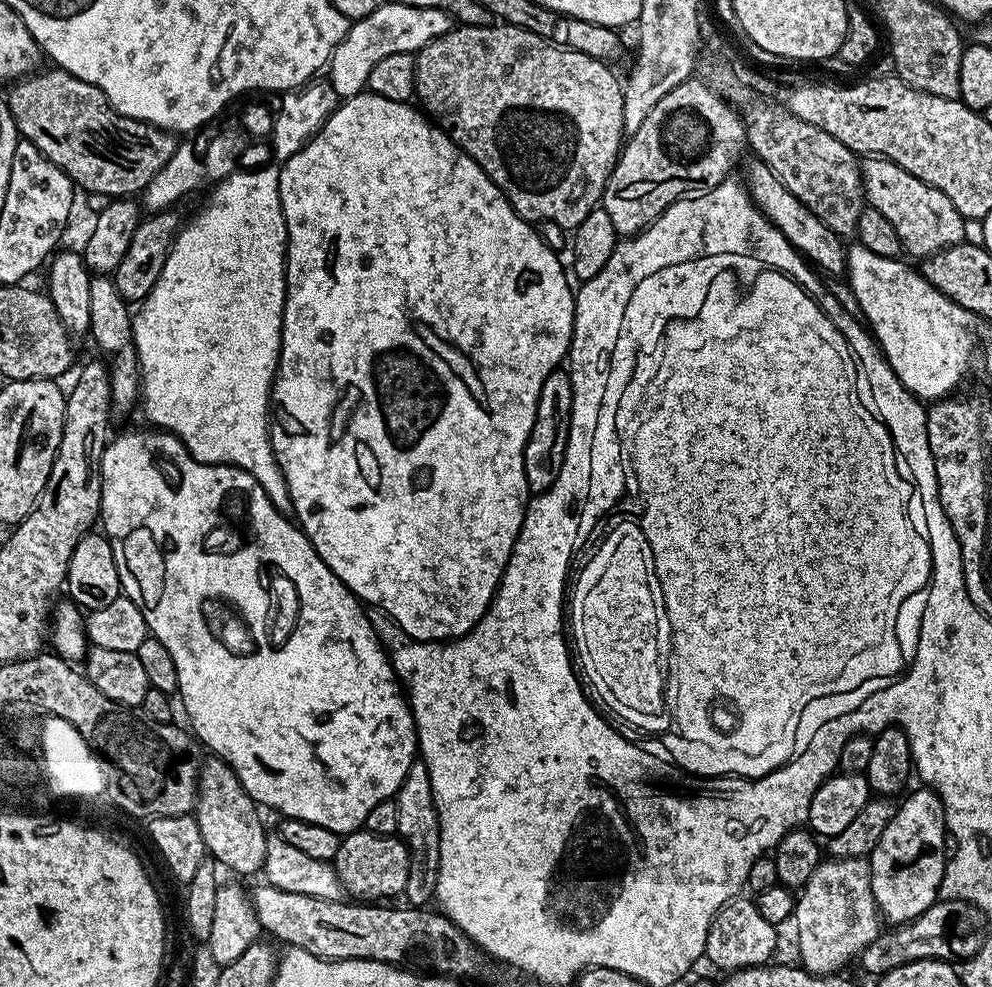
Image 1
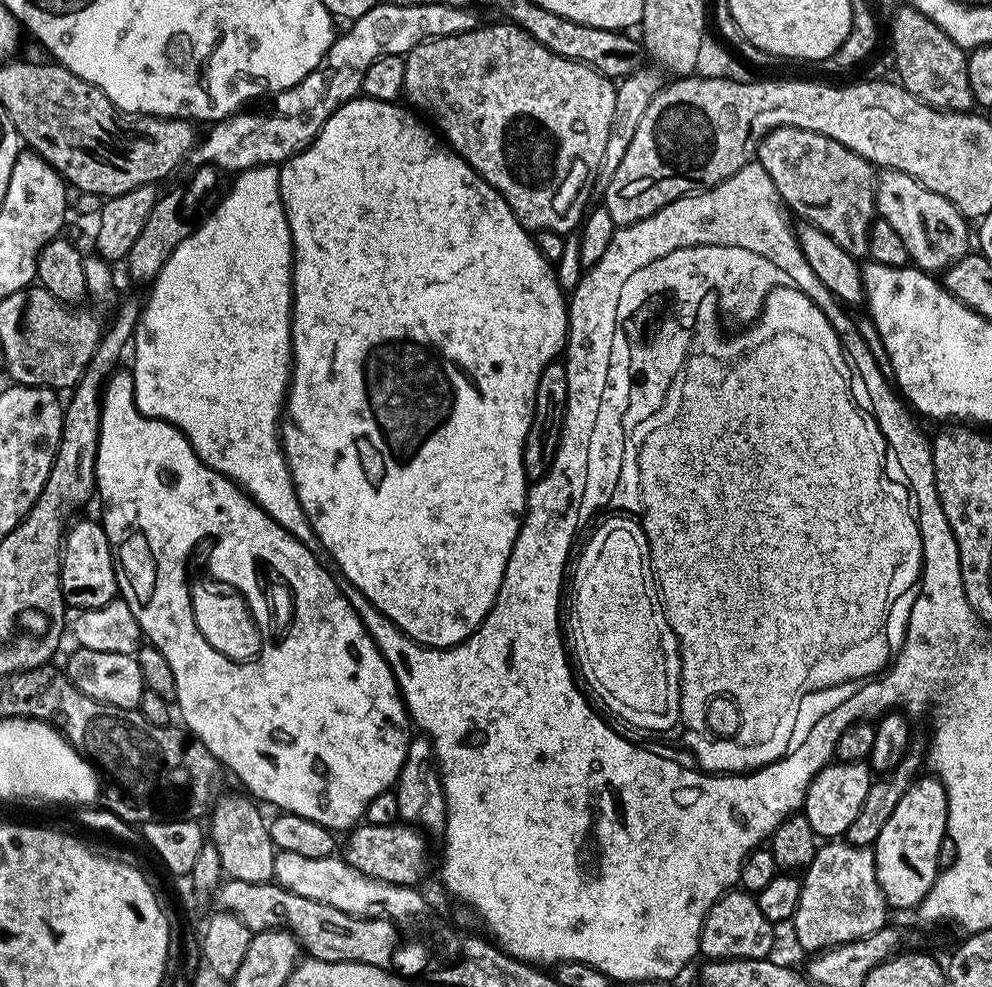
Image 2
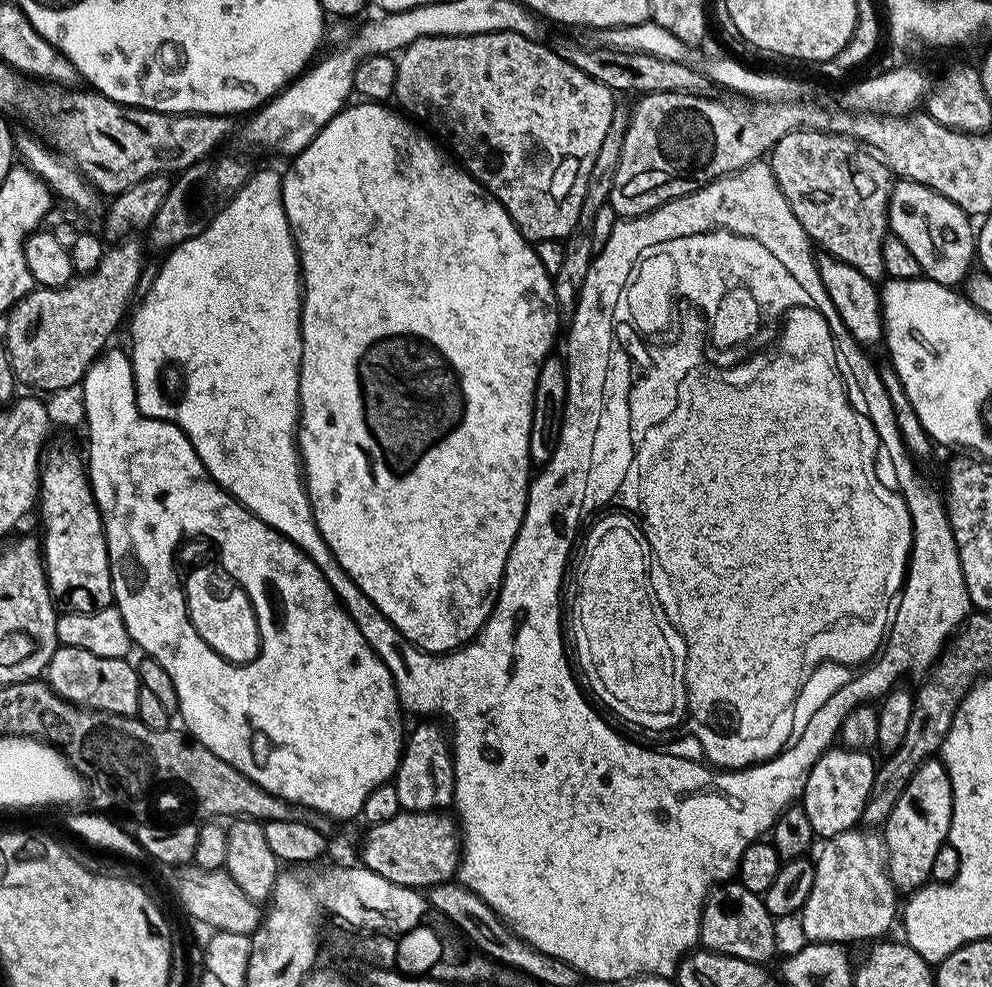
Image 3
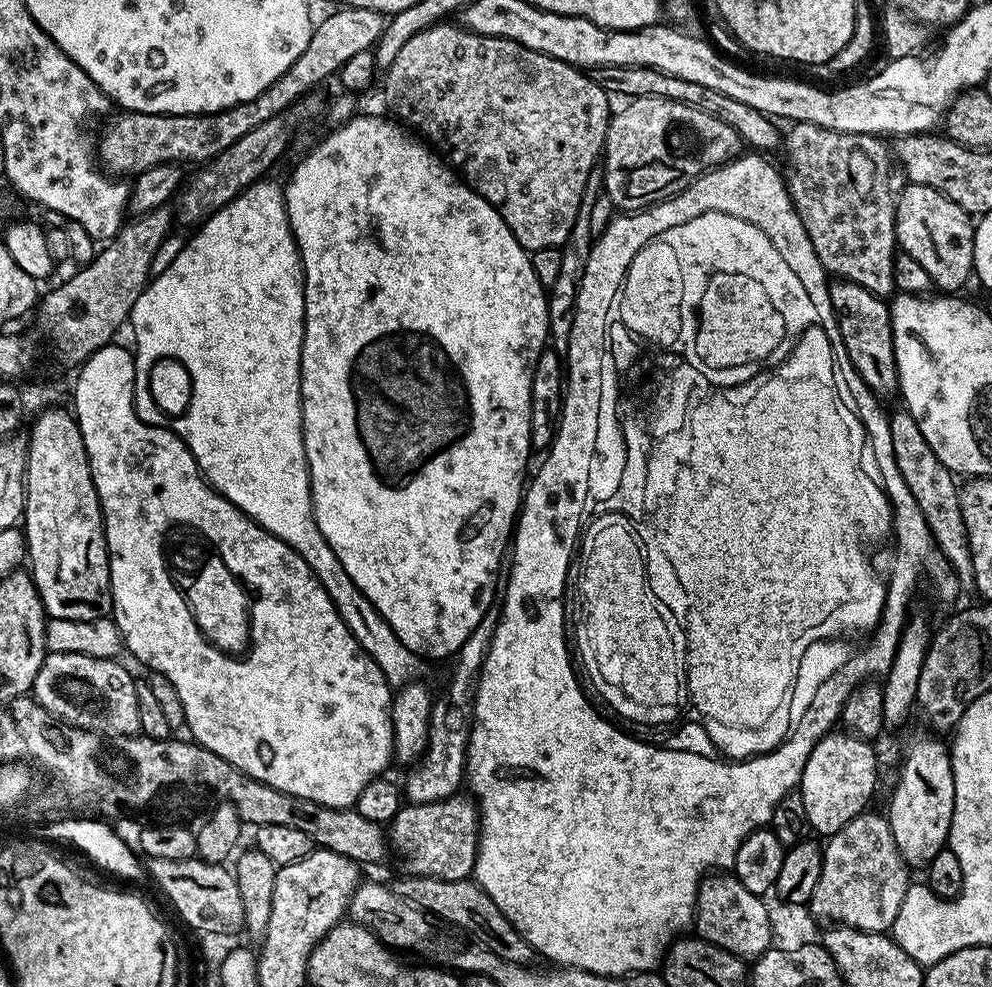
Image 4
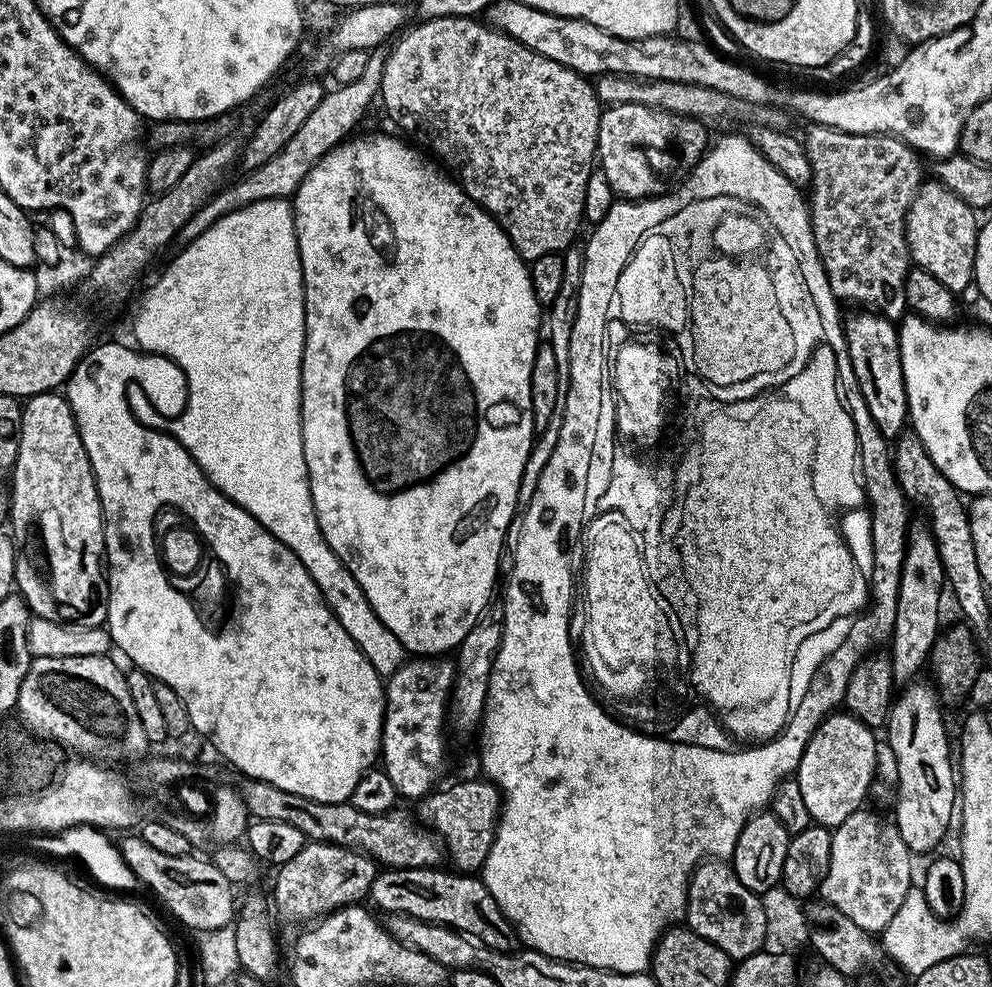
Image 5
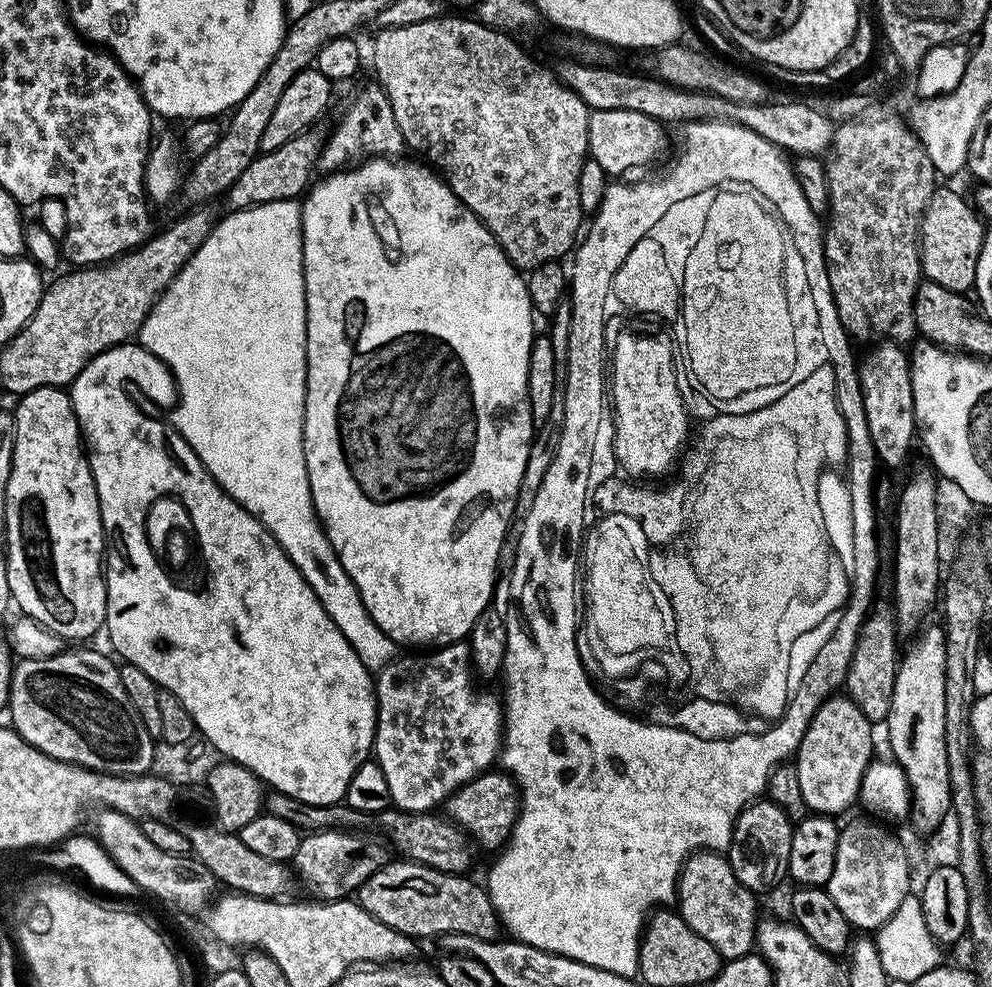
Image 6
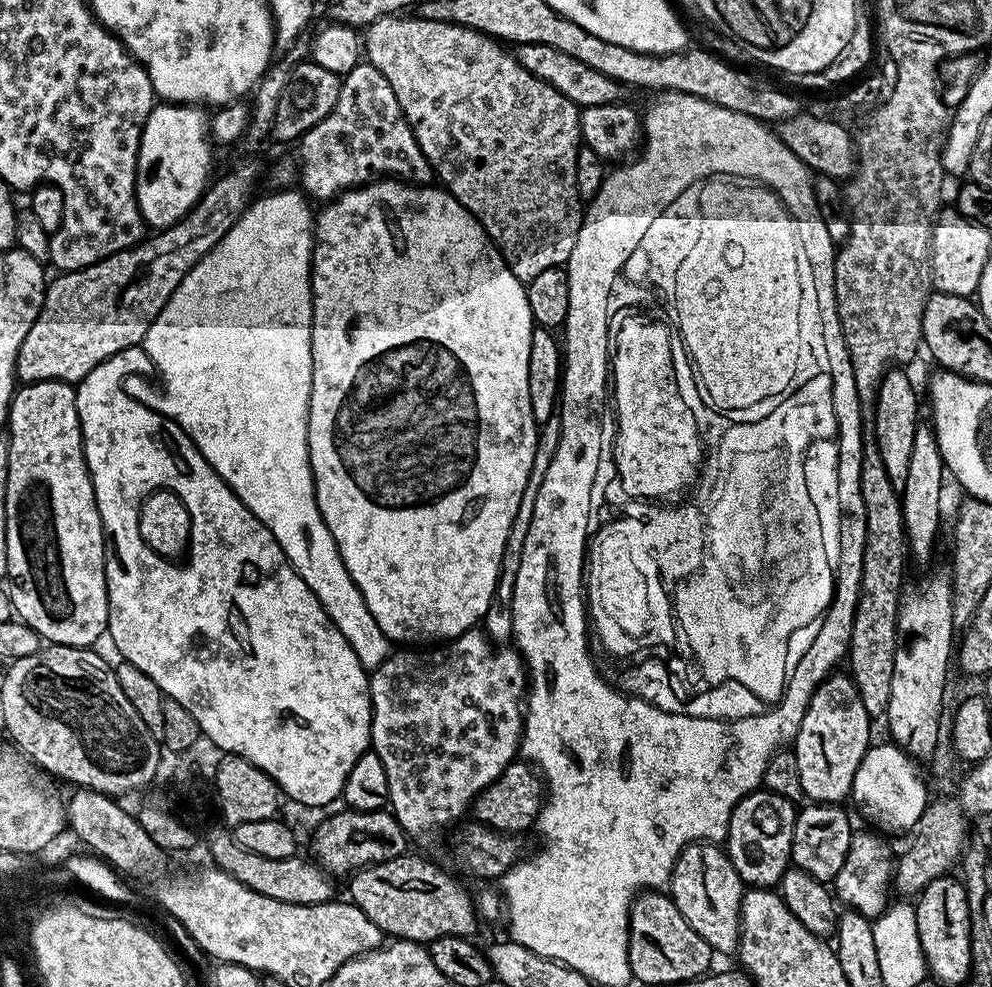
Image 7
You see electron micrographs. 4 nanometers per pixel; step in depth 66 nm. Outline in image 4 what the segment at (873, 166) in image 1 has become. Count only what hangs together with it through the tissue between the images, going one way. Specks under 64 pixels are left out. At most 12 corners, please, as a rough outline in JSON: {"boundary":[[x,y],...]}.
{"boundary":[[905,183],[896,243],[941,293],[974,276],[974,220]]}

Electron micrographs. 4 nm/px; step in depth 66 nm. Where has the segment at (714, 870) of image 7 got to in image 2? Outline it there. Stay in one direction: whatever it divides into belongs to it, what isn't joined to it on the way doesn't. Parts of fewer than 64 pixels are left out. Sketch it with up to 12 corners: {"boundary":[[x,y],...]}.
{"boundary":[[729,890],[710,906],[701,957],[762,960],[773,925],[755,895]]}

